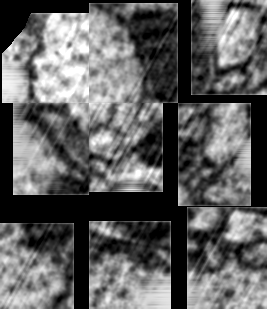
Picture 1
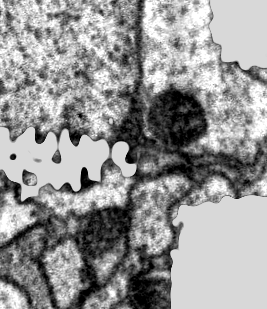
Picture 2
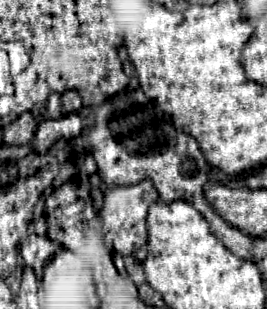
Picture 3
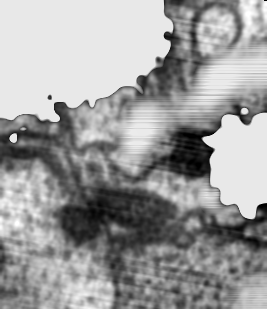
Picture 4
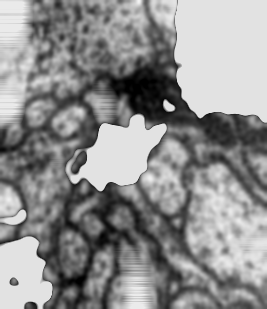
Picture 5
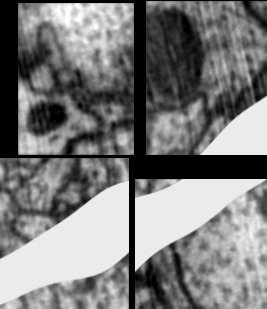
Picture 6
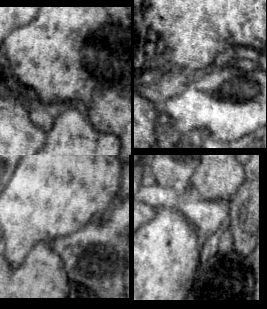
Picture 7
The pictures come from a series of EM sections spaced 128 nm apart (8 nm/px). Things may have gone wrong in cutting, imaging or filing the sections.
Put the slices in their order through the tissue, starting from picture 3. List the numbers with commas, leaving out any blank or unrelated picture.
3, 5, 4, 1, 2, 7, 6

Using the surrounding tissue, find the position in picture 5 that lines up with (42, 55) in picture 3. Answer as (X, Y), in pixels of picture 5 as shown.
(71, 32)

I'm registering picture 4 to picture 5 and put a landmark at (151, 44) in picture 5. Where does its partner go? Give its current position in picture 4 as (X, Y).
(122, 265)

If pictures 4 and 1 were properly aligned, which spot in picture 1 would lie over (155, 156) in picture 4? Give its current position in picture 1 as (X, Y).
(131, 140)

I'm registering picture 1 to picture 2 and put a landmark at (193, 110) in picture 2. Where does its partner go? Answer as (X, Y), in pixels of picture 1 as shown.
(26, 233)

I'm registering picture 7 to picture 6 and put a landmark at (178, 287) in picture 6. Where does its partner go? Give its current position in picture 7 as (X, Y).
(117, 196)

